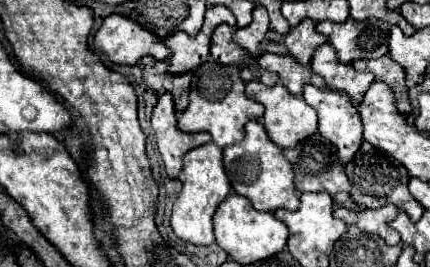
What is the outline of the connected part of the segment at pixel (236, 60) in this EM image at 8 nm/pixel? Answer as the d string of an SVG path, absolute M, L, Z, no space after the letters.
M219 24L213 32L213 40L211 40L211 56L219 62L225 64L237 64L241 68L249 66L249 54L245 50L241 50L235 42L233 42L233 28L227 24Z

